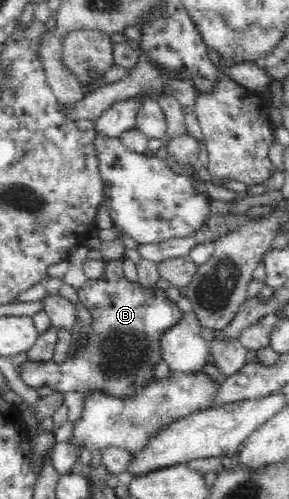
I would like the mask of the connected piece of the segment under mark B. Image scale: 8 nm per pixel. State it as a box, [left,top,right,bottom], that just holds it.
[17,260,181,397]

